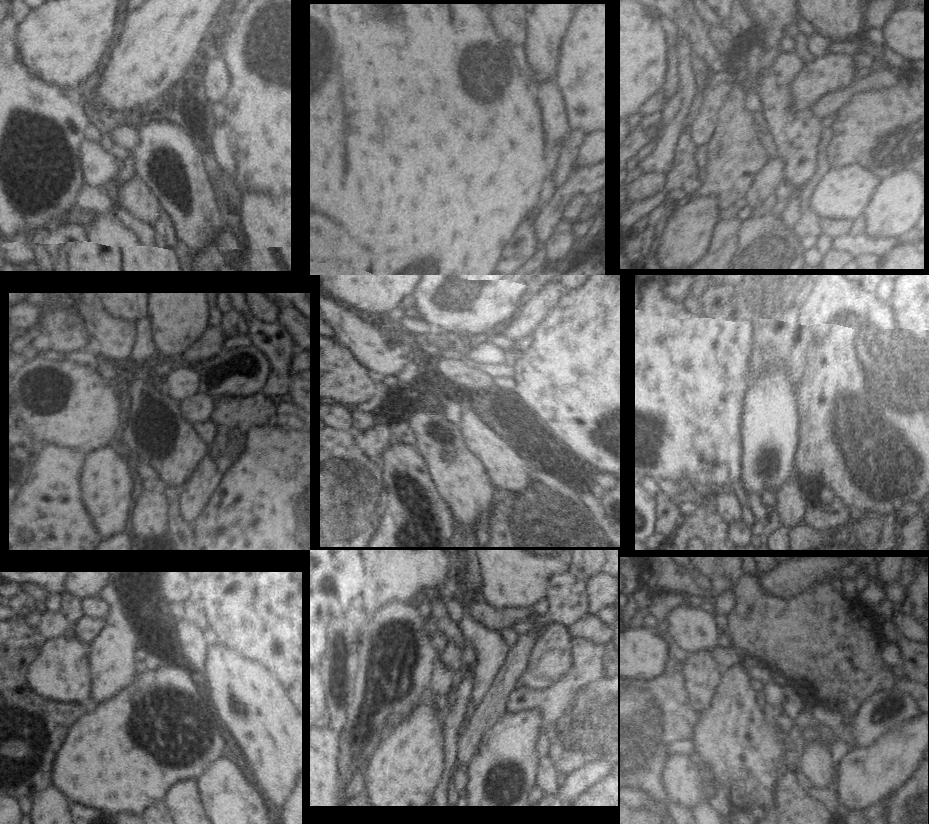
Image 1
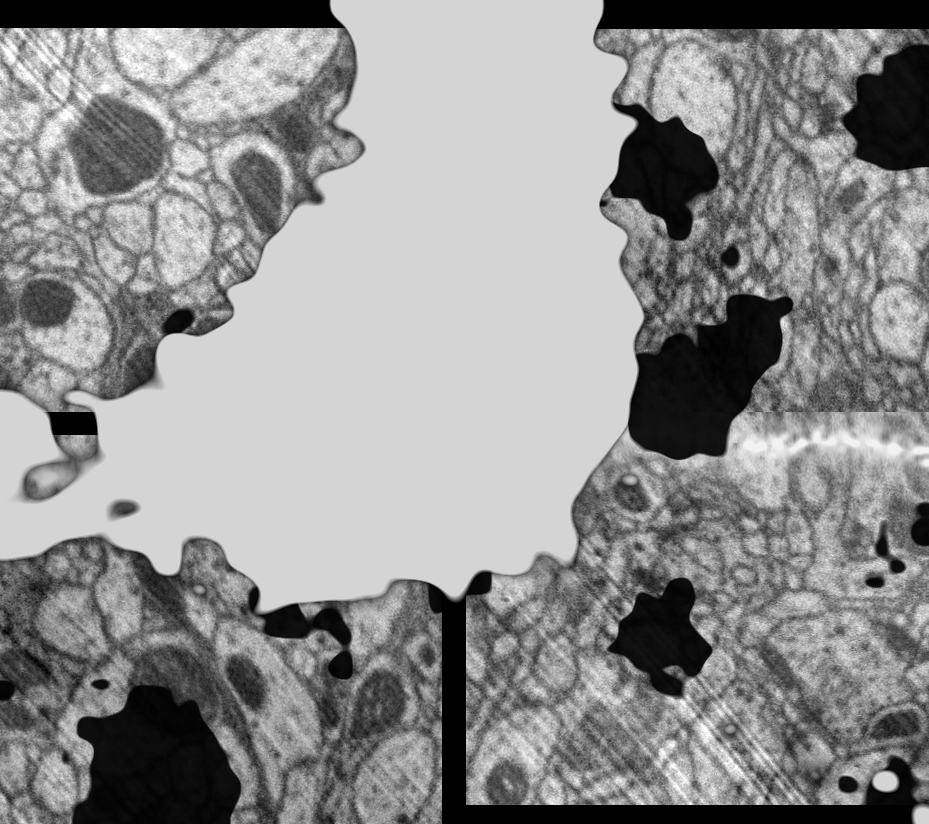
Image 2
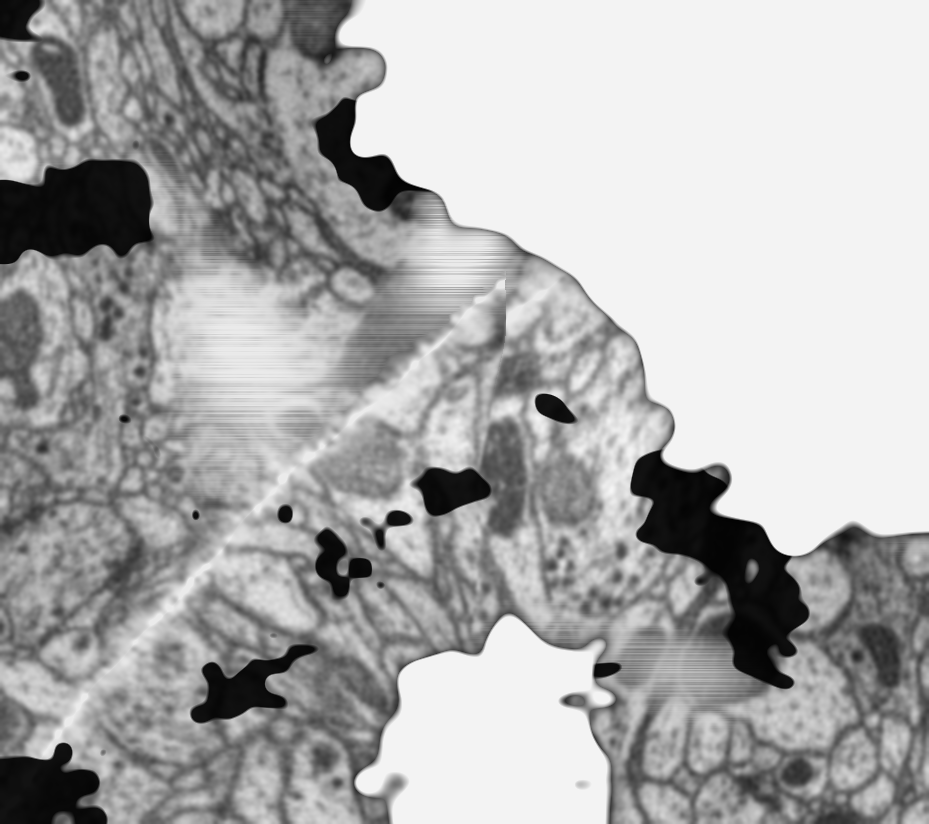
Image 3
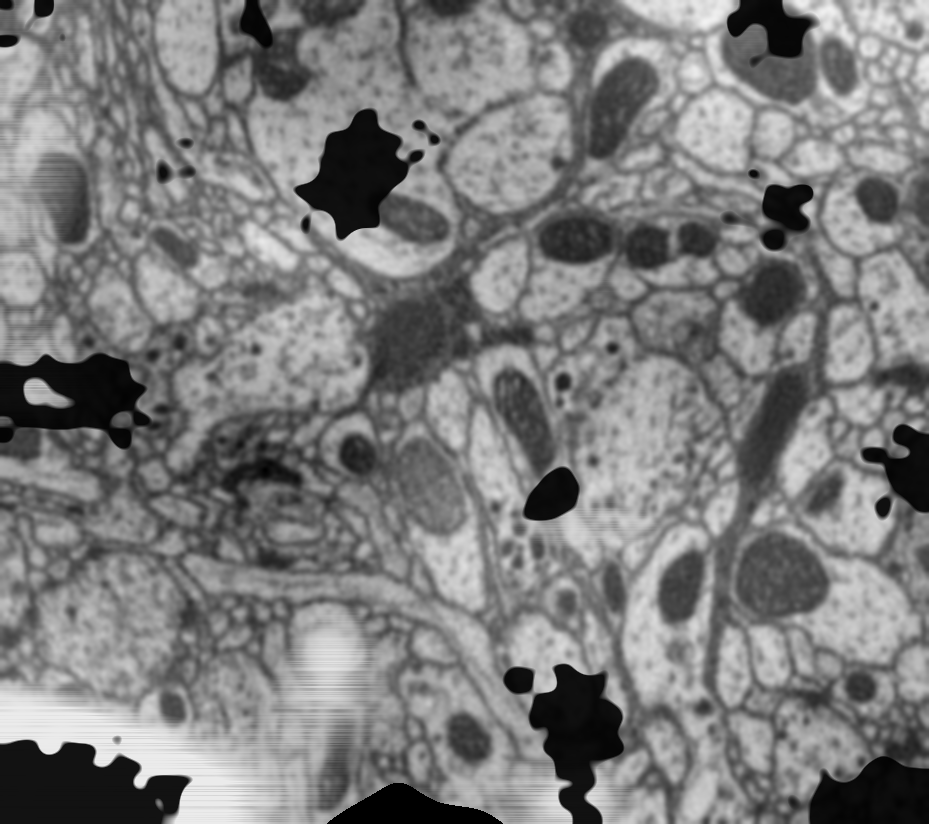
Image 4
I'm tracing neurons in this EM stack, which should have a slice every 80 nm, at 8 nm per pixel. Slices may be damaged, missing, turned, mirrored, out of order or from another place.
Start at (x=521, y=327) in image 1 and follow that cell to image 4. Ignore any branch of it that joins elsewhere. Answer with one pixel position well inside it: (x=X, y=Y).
(x=297, y=239)

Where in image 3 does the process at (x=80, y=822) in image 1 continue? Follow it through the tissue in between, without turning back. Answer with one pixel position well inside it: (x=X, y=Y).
(x=804, y=776)

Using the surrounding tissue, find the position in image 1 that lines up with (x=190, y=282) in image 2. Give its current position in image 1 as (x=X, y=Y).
(x=186, y=338)

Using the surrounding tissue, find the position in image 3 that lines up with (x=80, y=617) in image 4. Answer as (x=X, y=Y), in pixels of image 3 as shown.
(x=19, y=557)

